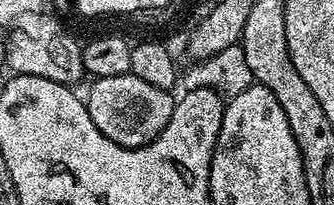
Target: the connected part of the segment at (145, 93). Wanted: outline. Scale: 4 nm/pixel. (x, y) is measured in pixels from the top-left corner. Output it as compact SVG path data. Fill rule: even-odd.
M133 73L98 77L92 82L89 97L84 98L85 106L89 109L91 123L103 131L111 143L128 149L138 149L151 143L167 127L167 119L171 119L171 111L175 104L174 94L168 89L154 87L139 79Z

